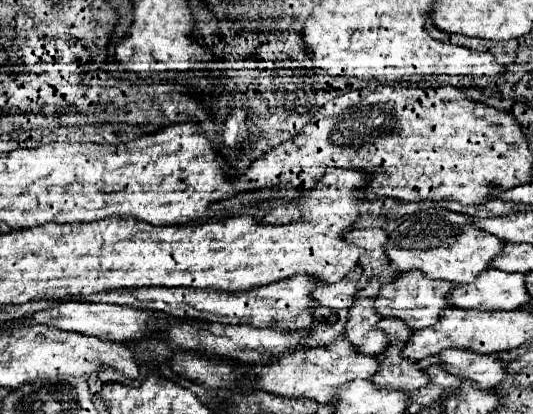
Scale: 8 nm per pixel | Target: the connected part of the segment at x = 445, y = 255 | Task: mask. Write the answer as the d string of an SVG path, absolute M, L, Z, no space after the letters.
M424 209L410 217L404 217L402 223L390 231L386 243L386 255L392 263L392 269L404 273L408 269L418 269L428 275L428 279L444 279L452 283L472 283L478 273L482 273L490 261L502 251L504 241L496 235L480 231L472 225L472 217L452 213L446 209Z

